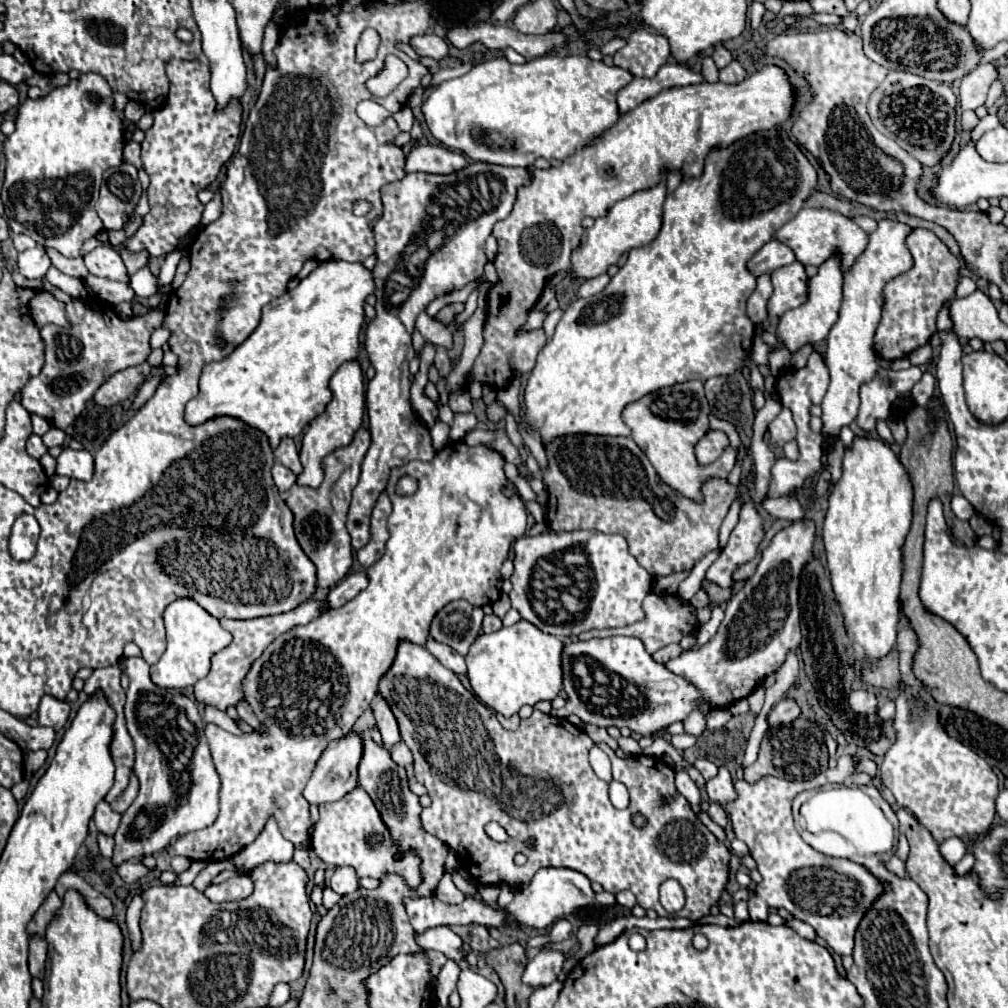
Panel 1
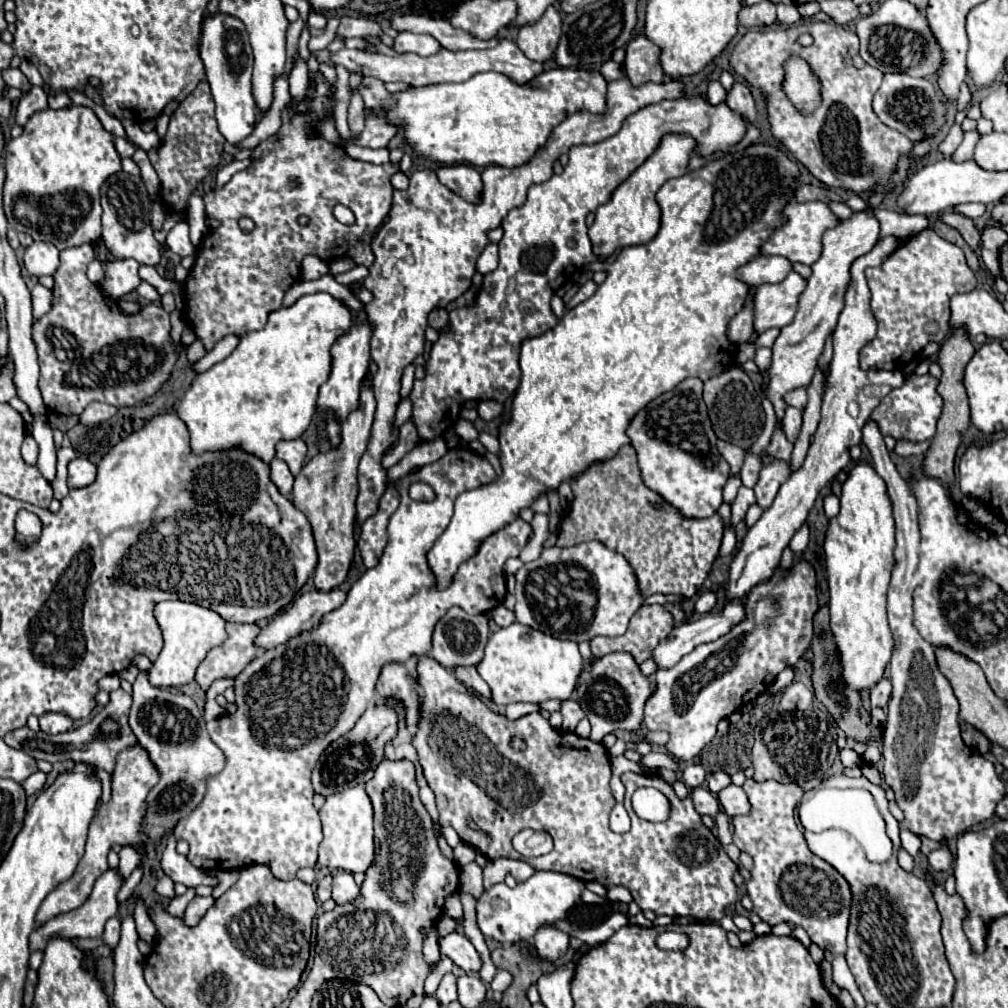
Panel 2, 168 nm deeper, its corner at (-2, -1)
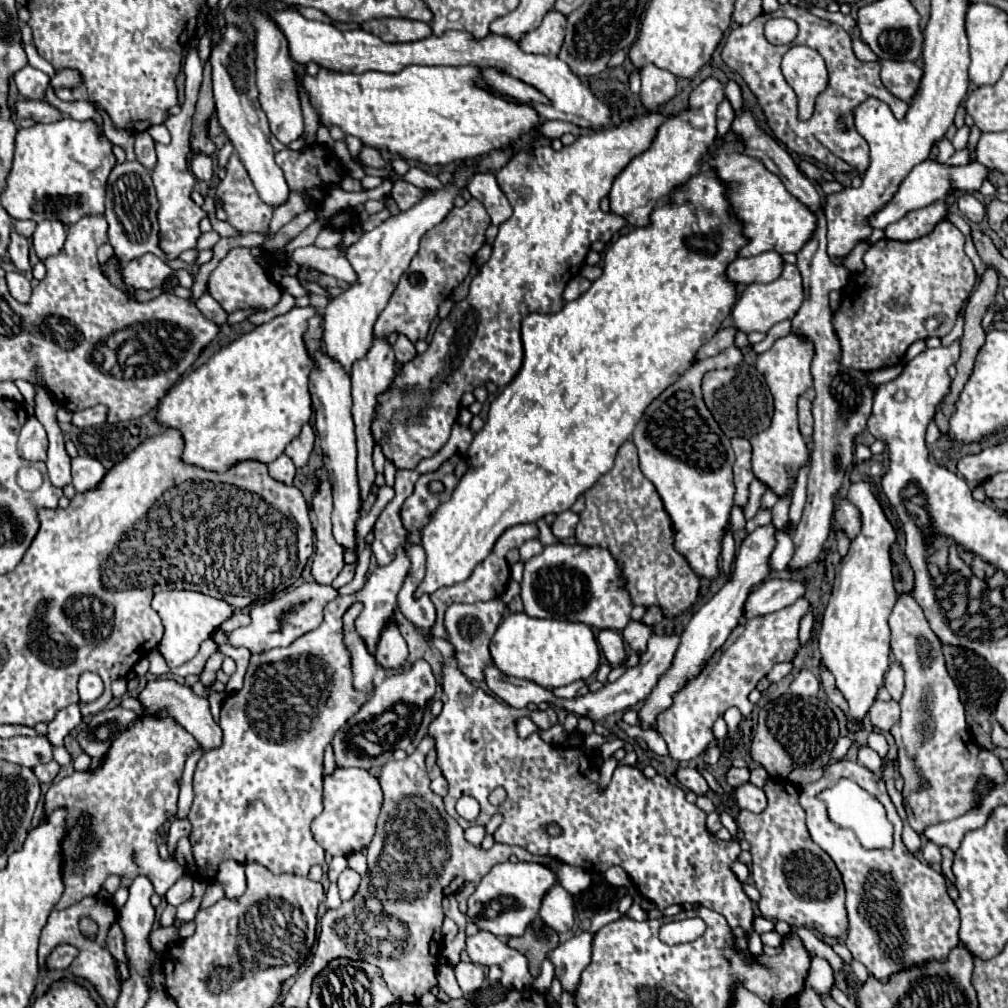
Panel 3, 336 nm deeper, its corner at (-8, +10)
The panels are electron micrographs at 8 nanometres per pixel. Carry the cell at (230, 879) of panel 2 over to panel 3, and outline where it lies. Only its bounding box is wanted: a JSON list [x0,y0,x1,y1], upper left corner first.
[199,882,225,910]

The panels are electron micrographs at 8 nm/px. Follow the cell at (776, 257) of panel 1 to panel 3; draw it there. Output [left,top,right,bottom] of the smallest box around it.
[727,252,783,286]

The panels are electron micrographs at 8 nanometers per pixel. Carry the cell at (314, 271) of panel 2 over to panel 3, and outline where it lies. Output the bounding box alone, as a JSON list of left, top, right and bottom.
[315,228,343,248]

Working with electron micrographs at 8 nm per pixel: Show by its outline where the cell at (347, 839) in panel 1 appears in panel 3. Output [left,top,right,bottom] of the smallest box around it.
[311,768,383,856]

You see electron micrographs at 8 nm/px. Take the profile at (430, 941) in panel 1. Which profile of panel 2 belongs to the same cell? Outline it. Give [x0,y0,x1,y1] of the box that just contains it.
[439,933,481,975]

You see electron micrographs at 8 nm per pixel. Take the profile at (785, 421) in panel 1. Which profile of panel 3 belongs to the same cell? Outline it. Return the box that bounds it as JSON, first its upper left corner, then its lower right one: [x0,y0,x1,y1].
[799,398,813,438]

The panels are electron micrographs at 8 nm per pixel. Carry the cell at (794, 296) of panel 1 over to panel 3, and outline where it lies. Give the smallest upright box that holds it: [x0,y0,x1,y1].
[731,264,803,334]

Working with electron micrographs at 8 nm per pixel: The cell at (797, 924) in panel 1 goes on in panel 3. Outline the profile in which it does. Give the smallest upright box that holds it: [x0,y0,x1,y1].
[807,958,833,994]

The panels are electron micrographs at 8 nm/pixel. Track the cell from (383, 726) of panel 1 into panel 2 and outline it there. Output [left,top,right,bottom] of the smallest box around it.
[377,663,419,733]

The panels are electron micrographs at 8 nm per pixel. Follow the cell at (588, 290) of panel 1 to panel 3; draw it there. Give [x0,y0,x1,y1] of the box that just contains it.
[563,276,591,302]

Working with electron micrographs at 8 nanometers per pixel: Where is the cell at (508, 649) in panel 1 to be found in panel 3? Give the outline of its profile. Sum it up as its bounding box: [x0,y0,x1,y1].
[491,612,601,688]

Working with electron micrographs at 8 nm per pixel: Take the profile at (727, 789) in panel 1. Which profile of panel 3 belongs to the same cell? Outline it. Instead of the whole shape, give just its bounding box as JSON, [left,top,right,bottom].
[737,784,767,812]

